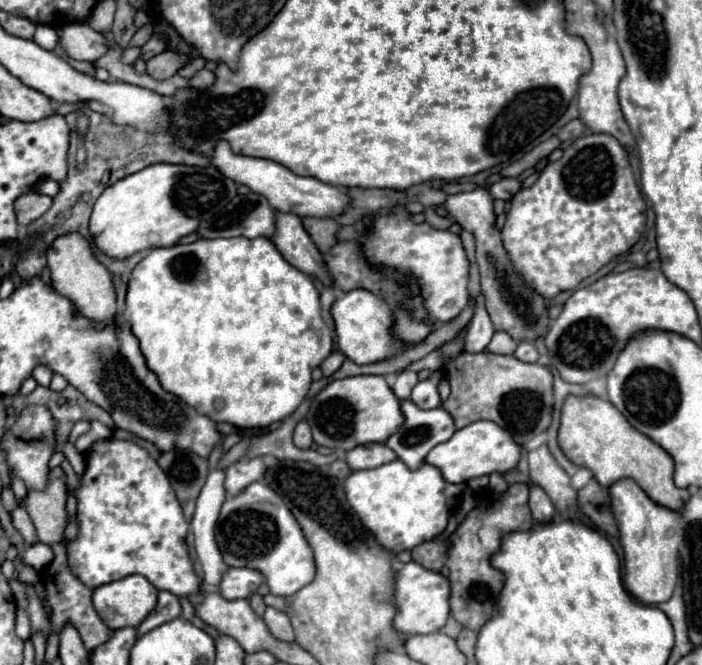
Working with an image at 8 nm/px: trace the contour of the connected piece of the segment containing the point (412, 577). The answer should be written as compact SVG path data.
M408 562L402 570L396 572L396 592L394 604L398 608L394 616L394 628L404 636L412 634L430 634L440 630L450 616L450 582L440 572L428 570L416 562Z

